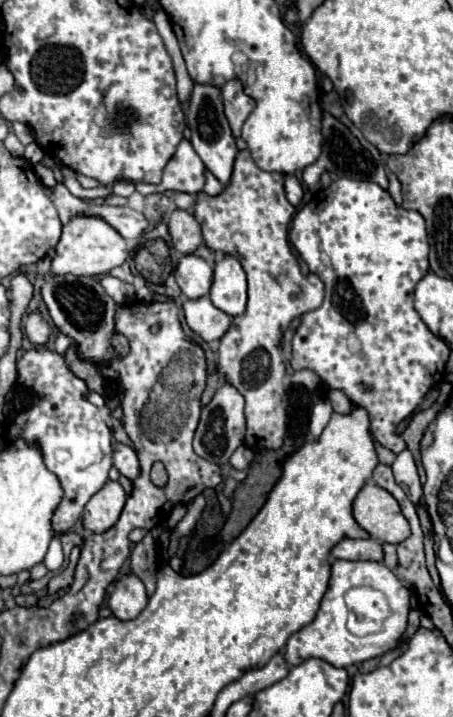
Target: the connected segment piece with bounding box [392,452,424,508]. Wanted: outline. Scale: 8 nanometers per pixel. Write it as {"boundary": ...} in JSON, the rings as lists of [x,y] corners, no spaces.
{"boundary":[[[400,452],[392,464],[394,480],[396,484],[406,492],[406,496],[412,500],[416,508],[424,506],[424,490],[418,478],[418,470],[414,464],[414,458],[410,452]]]}

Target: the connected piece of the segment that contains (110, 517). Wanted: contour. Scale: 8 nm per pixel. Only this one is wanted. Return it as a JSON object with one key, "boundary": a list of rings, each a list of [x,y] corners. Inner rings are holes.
{"boundary":[[[108,480],[100,492],[96,492],[84,508],[82,524],[90,532],[106,532],[116,524],[126,504],[126,492],[120,482]]]}

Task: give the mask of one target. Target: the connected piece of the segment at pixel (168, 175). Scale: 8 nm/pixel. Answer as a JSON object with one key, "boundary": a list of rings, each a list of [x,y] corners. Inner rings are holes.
{"boundary":[[[182,140],[178,144],[176,154],[168,160],[164,168],[162,182],[156,188],[147,188],[144,183],[135,184],[136,190],[144,196],[161,193],[164,190],[198,194],[204,186],[204,162],[196,154],[190,140]]]}

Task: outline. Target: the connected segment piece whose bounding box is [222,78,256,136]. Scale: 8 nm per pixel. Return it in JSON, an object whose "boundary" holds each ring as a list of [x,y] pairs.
{"boundary":[[[238,78],[228,80],[222,86],[222,98],[224,98],[224,112],[232,126],[232,132],[234,132],[234,136],[240,136],[240,128],[242,128],[244,120],[248,118],[248,114],[254,110],[256,100],[252,96],[244,94],[244,84]]]}

